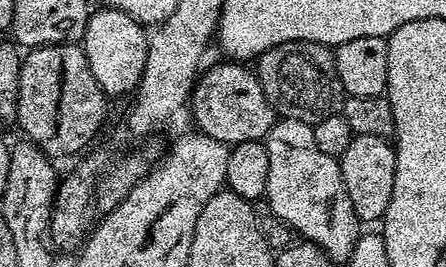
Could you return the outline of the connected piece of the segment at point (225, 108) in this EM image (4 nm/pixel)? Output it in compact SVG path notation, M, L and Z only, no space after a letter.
M220 60L214 66L208 66L200 73L189 99L189 111L191 110L191 118L195 121L194 129L198 133L228 144L257 142L266 139L277 121L277 115L261 88L258 73L254 69L246 70L243 66L246 65L235 60Z

